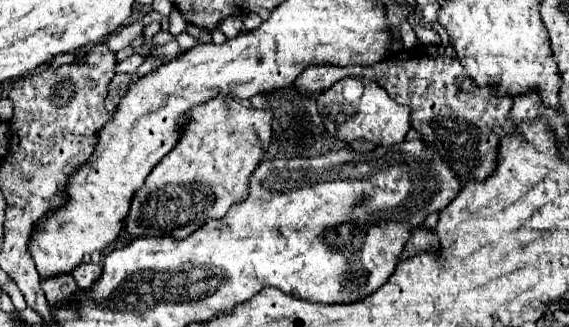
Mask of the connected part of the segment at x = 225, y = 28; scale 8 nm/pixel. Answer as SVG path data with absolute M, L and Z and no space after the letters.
M230 16L228 20L220 22L220 30L226 34L226 38L234 38L242 30L242 18L240 16Z

